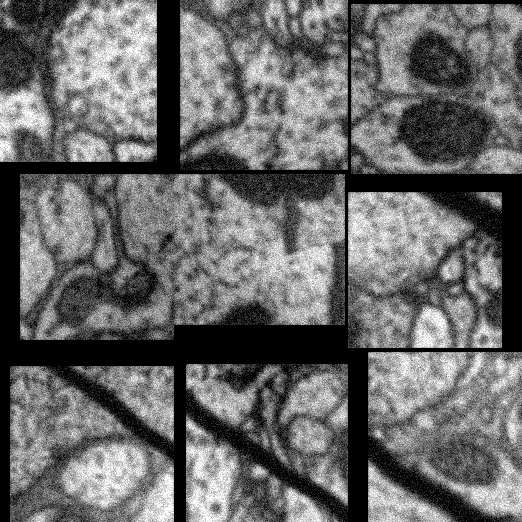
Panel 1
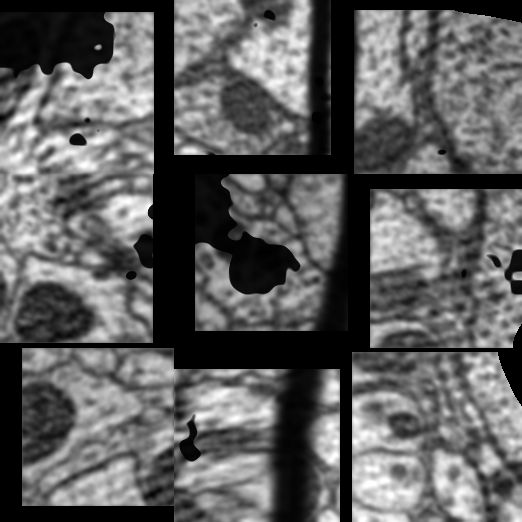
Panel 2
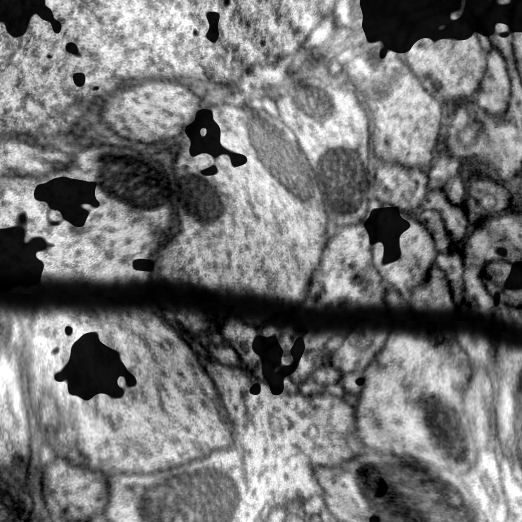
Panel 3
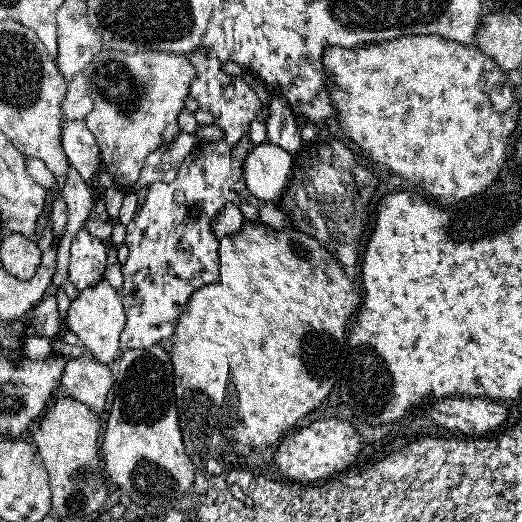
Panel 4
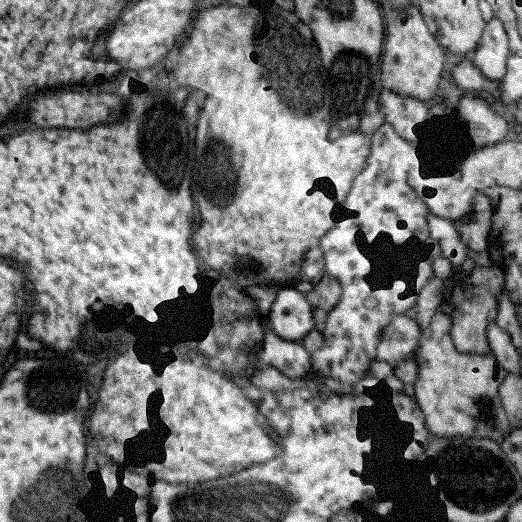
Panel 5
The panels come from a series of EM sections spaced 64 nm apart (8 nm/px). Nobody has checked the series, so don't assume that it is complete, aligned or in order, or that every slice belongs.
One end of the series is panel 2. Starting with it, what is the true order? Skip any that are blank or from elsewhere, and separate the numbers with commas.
2, 1, 4, 3, 5

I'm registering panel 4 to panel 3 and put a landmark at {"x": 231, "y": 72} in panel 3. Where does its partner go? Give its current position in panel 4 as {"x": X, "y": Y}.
{"x": 231, "y": 475}

